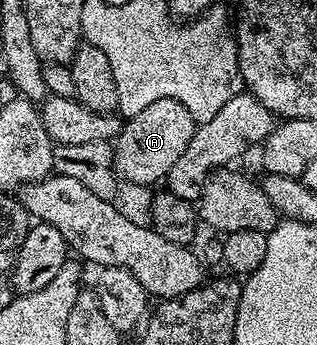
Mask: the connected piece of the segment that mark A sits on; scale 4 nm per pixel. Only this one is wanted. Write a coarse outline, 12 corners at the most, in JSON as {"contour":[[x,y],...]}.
{"contour":[[171,98],[125,119],[114,171],[134,186],[161,183],[195,129]]}

